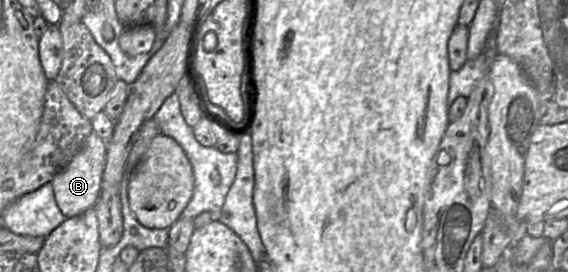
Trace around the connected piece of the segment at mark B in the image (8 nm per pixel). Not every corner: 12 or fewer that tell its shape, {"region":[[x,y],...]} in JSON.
{"region":[[92,132],[53,177],[67,218],[97,203],[106,141]]}

